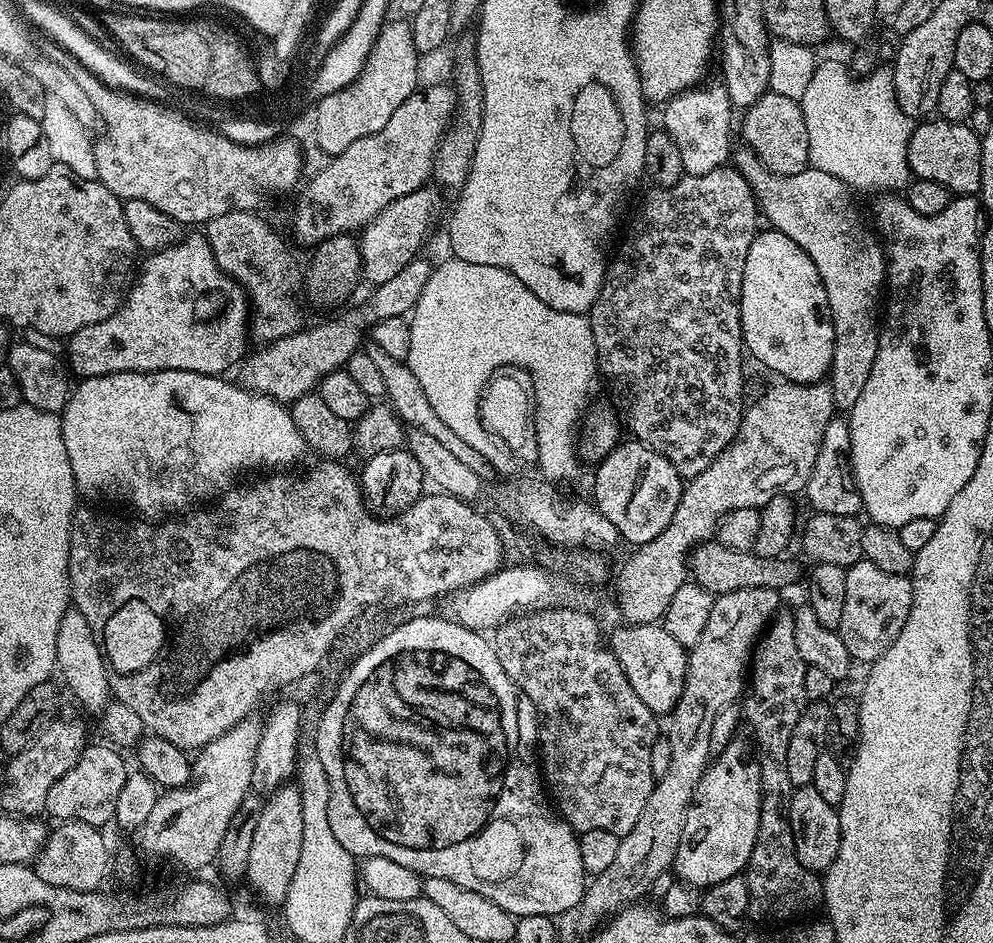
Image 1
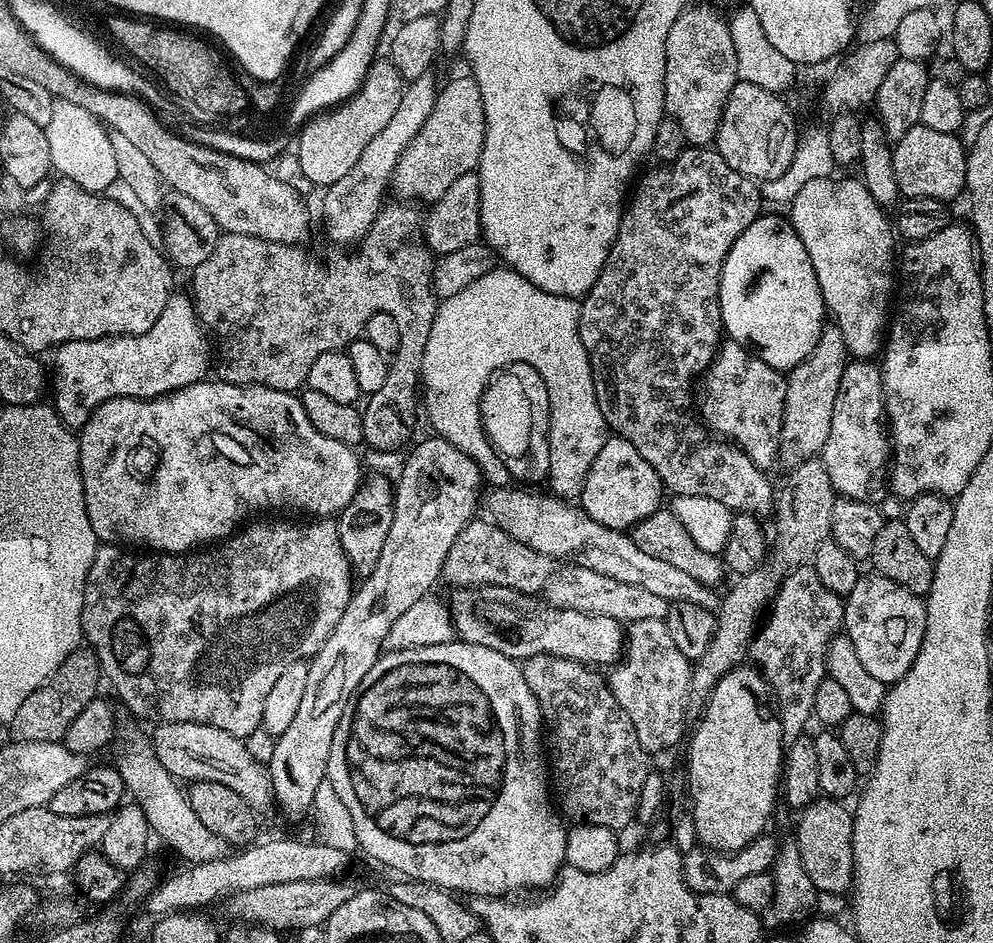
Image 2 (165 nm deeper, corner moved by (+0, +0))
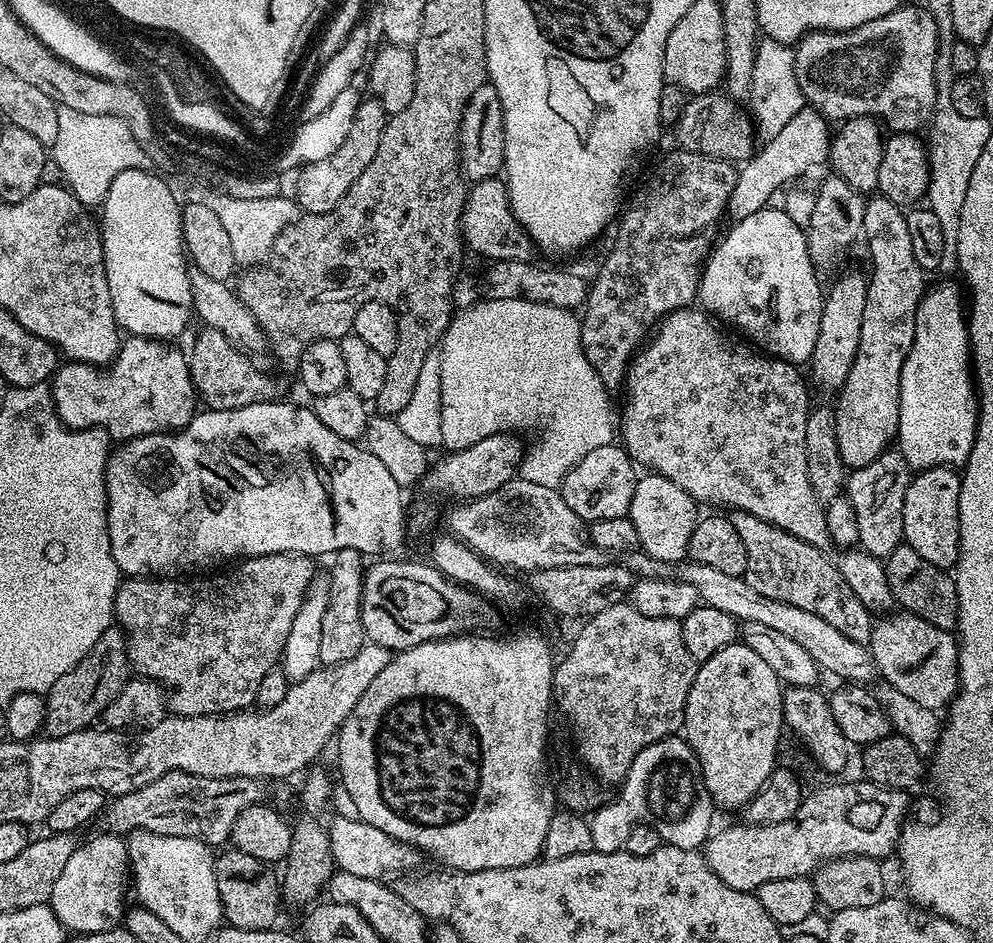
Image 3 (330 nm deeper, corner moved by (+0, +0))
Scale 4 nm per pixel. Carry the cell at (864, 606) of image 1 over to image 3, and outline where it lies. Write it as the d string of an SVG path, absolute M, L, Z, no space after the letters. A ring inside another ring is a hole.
M903 610L881 615L872 624L871 629L872 662L875 671L879 675L880 672L884 675L883 683L888 684L891 688L902 690L902 694L906 694L908 698L914 698L914 702L918 702L918 706L926 706L933 710L947 709L948 705L952 703L952 699L956 697L960 686L960 667L958 666L960 649L957 637L949 629L934 626L930 622L926 622L926 618L918 618L912 612Z

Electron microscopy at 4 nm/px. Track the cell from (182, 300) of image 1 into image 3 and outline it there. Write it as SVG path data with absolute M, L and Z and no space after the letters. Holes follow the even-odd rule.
M128 336L127 339L121 343L119 352L112 359L112 363L104 366L97 366L95 364L78 364L75 362L64 362L57 367L51 381L50 387L52 390L52 401L56 407L56 413L60 421L68 428L104 428L109 437L113 441L123 442L126 440L133 440L139 436L146 434L158 434L159 432L179 432L180 429L185 428L187 424L192 421L193 416L198 411L198 397L196 395L196 387L192 385L190 378L190 370L188 369L188 357L182 351L176 349L177 345L172 342L165 342L163 340L150 340L147 336Z

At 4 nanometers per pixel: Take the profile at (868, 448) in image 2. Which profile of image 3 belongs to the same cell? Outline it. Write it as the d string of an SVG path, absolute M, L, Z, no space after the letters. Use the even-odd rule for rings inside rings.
M879 194L867 197L864 205L863 239L868 239L868 252L872 255L872 276L867 277L868 293L866 310L862 314L862 338L858 342L858 354L854 354L854 366L835 397L836 433L838 434L838 454L842 454L845 469L851 470L870 466L884 452L889 451L888 444L897 439L896 427L900 421L900 379L902 362L914 342L914 318L920 305L920 299L926 291L926 273L914 259L914 250L910 246L910 233L906 227L906 215L901 205L890 202L890 198Z

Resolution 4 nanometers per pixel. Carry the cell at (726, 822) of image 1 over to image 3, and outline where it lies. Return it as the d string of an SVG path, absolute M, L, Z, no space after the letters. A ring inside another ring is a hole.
M742 642L718 650L714 658L706 658L697 667L690 694L686 694L682 736L698 758L699 777L717 809L743 809L776 771L780 731L786 728L784 692L778 674Z

